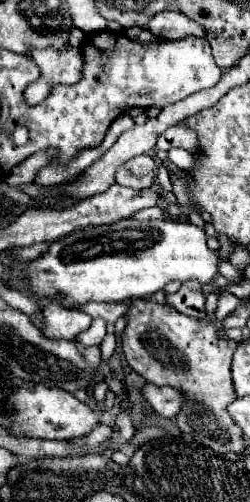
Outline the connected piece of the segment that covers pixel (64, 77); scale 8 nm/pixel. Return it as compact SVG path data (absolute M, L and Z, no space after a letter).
M53 46L43 50L29 50L29 58L35 60L35 64L41 70L41 76L37 82L29 84L25 88L25 102L29 106L35 106L43 102L51 88L57 84L75 84L81 78L81 50L67 46L65 50L57 50Z

